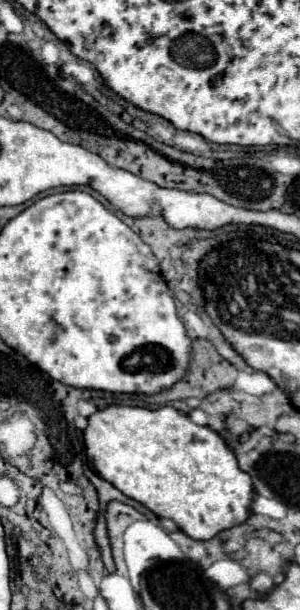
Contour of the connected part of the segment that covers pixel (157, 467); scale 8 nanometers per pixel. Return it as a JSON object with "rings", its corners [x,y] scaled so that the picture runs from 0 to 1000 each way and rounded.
{"rings":[[[367,664],[293,684],[293,700],[280,703],[280,726],[293,749],[340,785],[373,792],[413,811],[493,831],[527,848],[573,851],[640,884],[693,887],[733,870],[813,857],[840,844],[840,782],[820,772],[800,772],[773,736],[713,703],[640,693],[620,677],[600,677],[580,667],[500,674],[473,667]]]}

